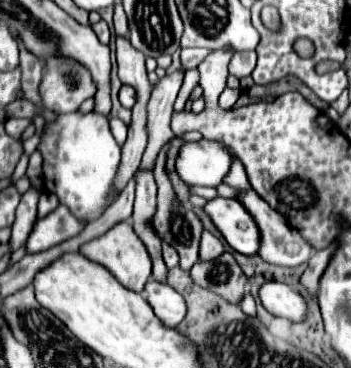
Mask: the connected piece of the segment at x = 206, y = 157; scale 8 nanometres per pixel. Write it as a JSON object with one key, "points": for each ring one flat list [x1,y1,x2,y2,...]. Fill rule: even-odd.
{"points":[[212,140,184,142,178,158,176,172,190,186,218,186,228,174,230,152]]}

